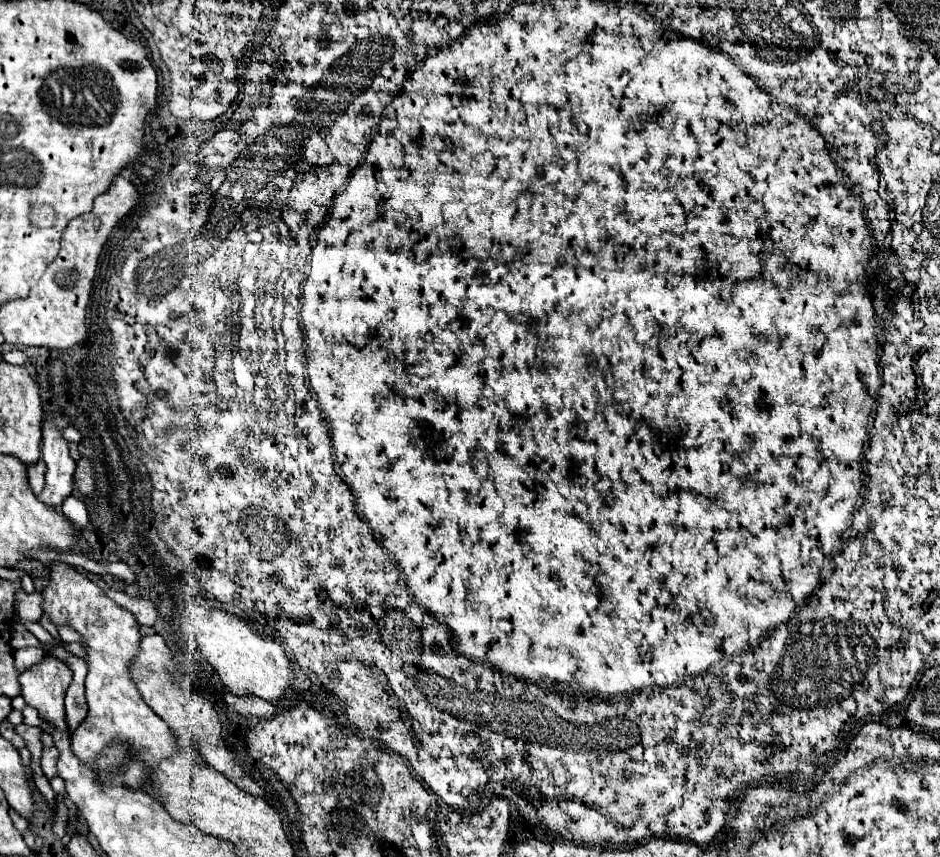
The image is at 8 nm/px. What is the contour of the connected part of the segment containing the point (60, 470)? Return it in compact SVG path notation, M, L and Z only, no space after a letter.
M51 414L43 424L43 460L47 464L45 488L37 498L47 506L61 506L67 496L73 494L75 462L67 452L67 442L61 438L61 428L67 422L61 414Z

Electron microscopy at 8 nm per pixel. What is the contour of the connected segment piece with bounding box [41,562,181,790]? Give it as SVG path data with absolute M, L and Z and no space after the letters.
M55 562L49 572L49 586L41 592L41 610L53 622L53 626L71 626L81 636L79 644L85 648L87 654L85 664L89 672L85 678L85 698L89 714L85 722L81 722L79 728L73 732L71 748L87 766L97 772L97 766L93 766L93 758L103 750L107 742L129 742L133 748L133 760L131 766L125 768L127 772L123 772L115 780L103 774L99 774L99 778L117 786L131 786L135 790L143 788L143 784L149 784L143 776L145 768L155 766L155 762L171 756L175 750L181 750L181 746L177 744L167 724L163 724L163 720L143 702L129 676L129 662L135 656L141 640L139 624L129 610L107 598L95 582L77 572L73 566Z

